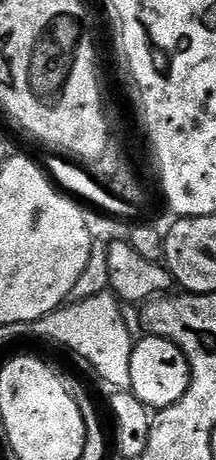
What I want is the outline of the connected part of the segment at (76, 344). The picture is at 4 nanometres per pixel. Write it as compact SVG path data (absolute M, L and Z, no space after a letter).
M105 290L77 304L72 303L65 303L49 316L36 321L31 325L30 332L36 336L45 336L56 344L65 344L70 351L77 352L106 383L113 384L113 389L130 389L130 358L134 335L124 321L125 309L121 301L111 291Z

